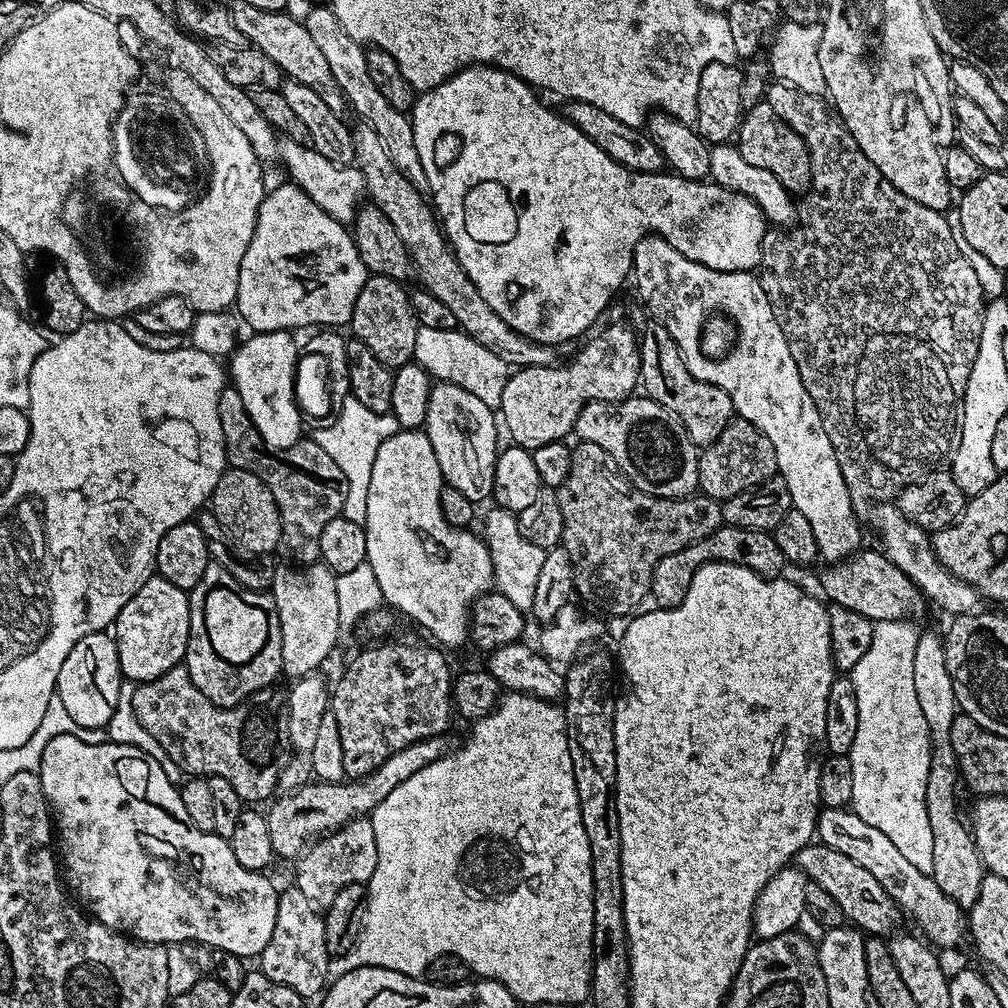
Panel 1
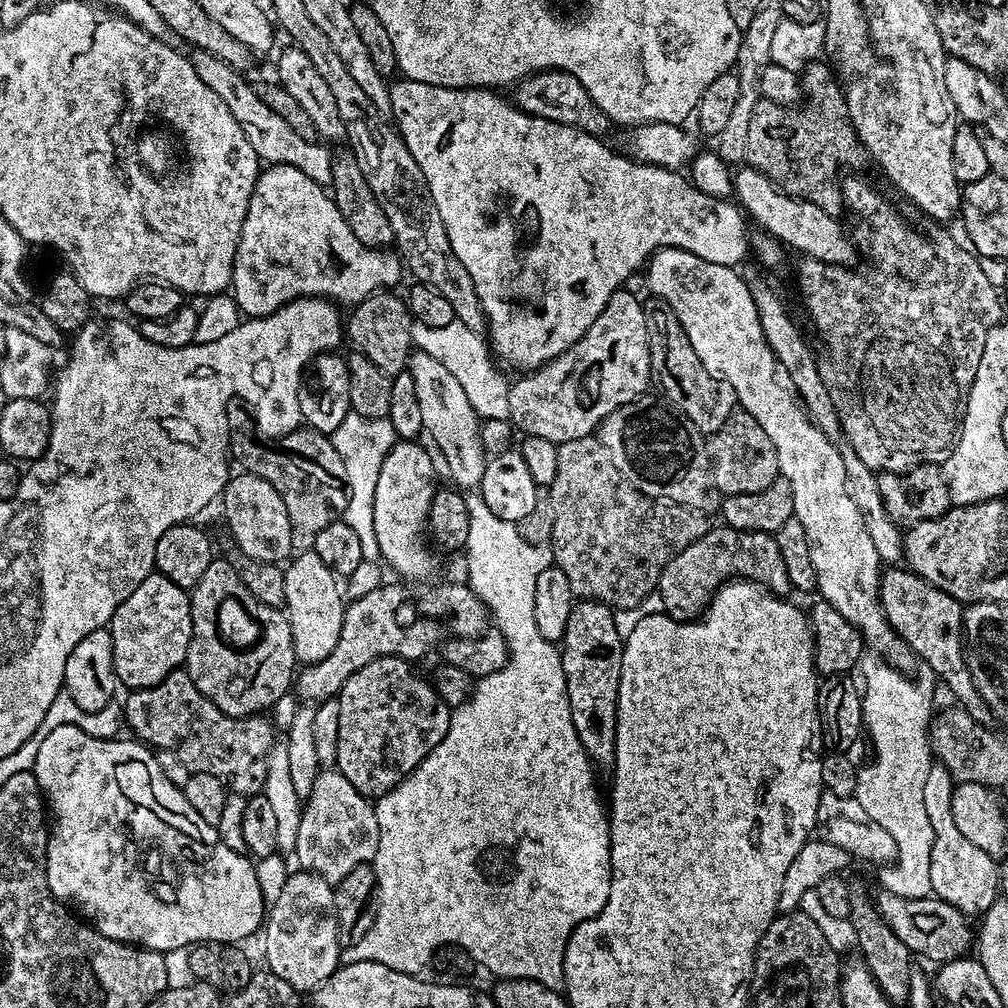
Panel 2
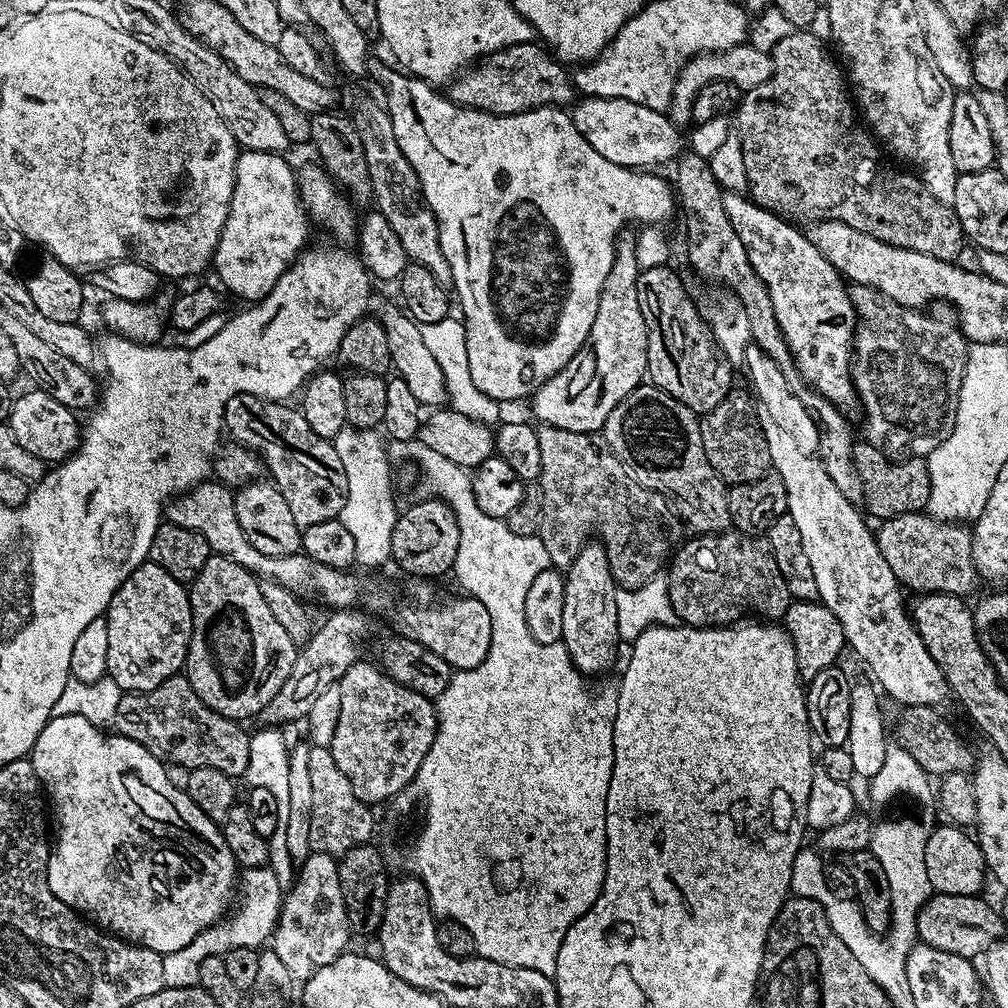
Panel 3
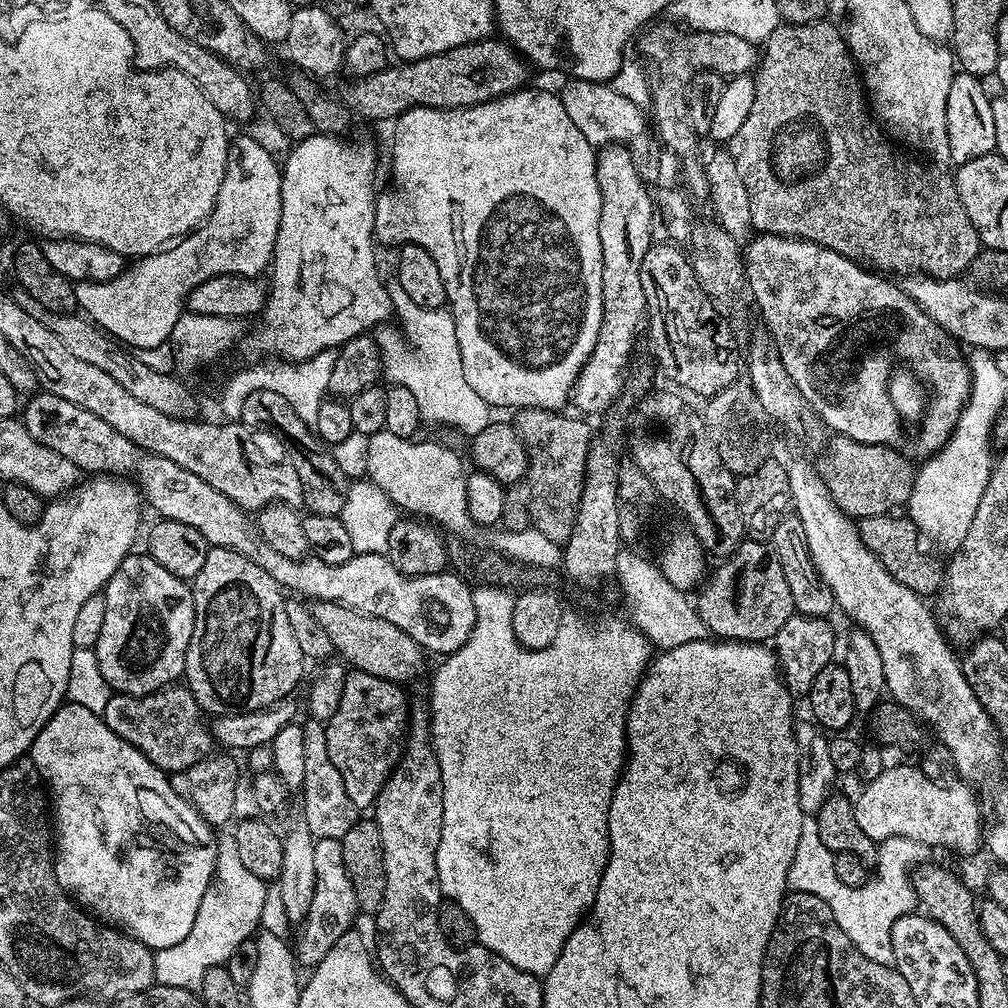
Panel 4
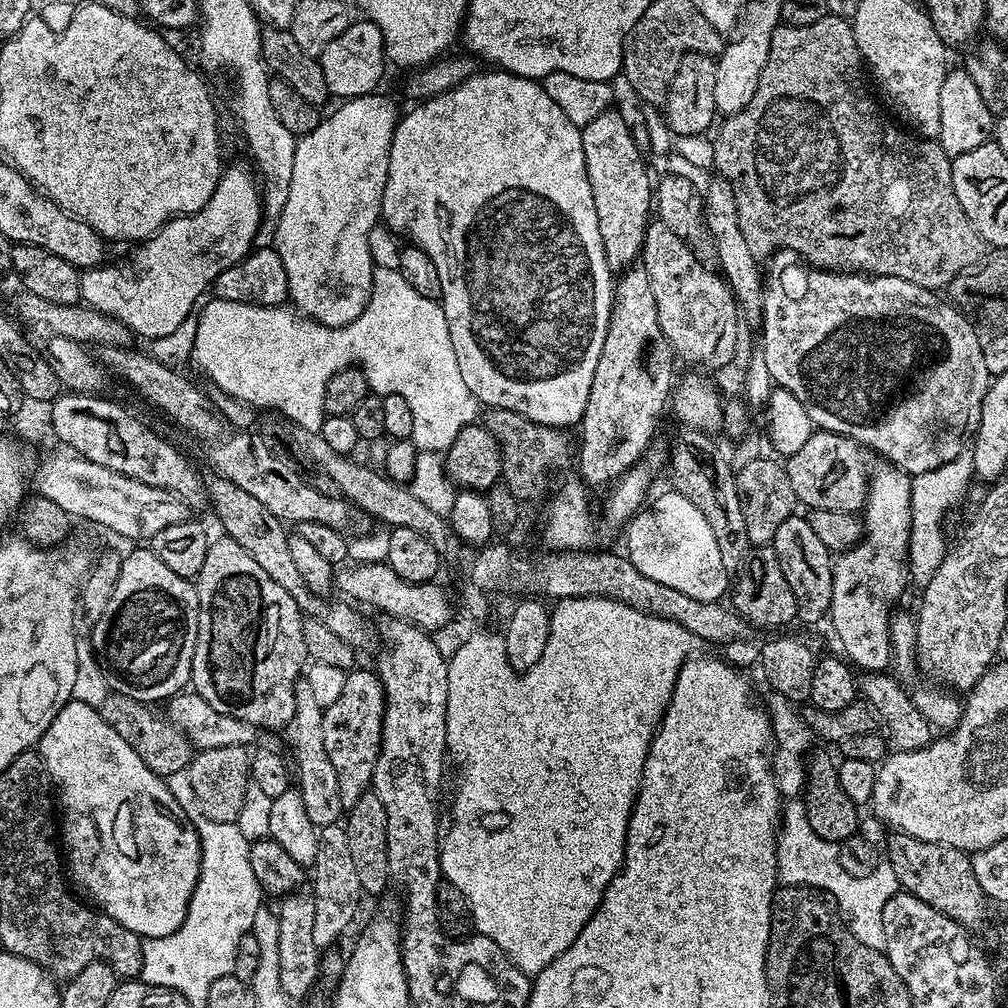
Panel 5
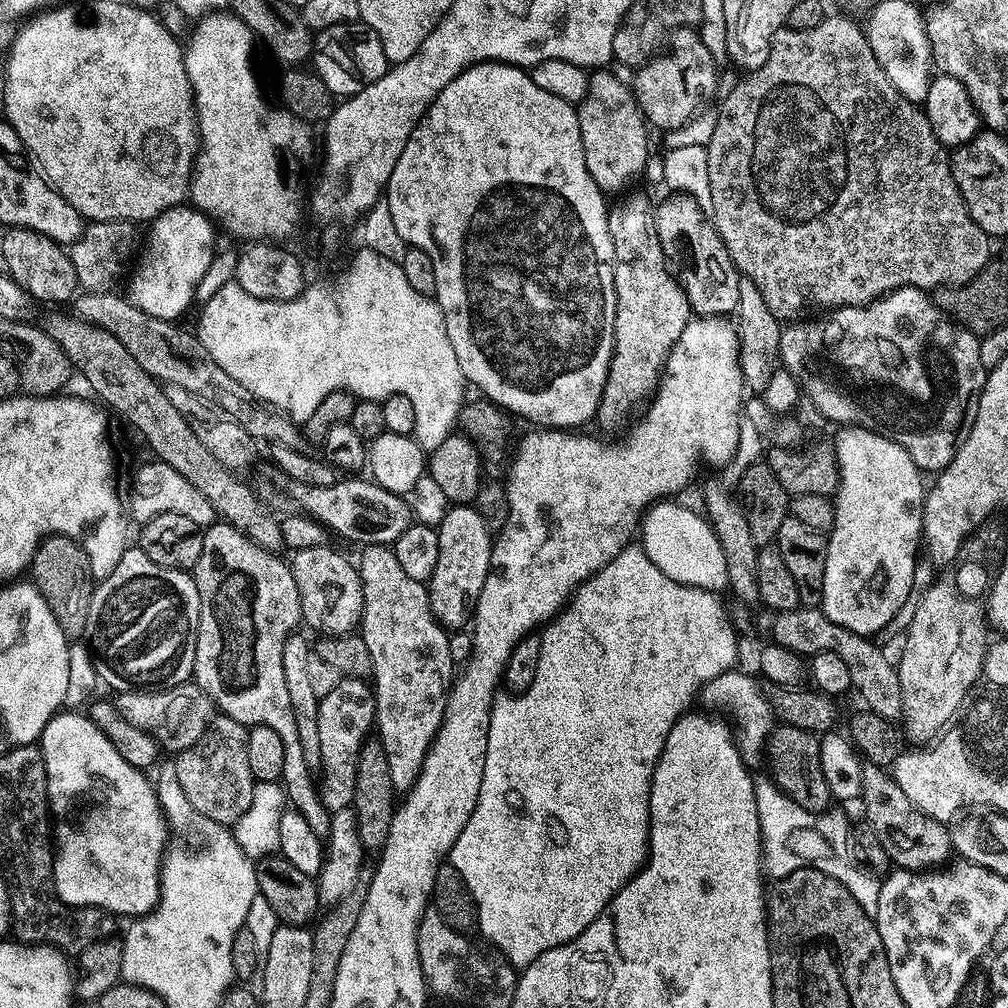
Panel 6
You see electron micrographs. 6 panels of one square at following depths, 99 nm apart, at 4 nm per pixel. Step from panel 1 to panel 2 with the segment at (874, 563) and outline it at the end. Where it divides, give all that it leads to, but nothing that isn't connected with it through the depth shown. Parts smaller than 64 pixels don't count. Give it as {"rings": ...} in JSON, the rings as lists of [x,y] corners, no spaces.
{"rings":[[[888,566],[880,573],[880,605],[900,639],[919,659],[921,656],[928,663],[928,672],[933,677],[944,679],[945,686],[956,695],[955,703],[966,709],[978,723],[988,724],[989,710],[984,697],[974,686],[974,678],[964,660],[964,608],[960,601],[938,590],[938,586],[926,582],[907,566]]]}

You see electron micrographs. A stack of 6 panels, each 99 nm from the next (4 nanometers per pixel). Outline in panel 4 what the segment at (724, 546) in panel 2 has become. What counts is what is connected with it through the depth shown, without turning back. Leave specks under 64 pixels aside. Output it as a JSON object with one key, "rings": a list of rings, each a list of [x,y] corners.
{"rings":[[[745,538],[716,568],[712,585],[704,596],[694,600],[698,615],[710,622],[717,637],[728,642],[768,642],[796,612],[794,598],[790,598],[790,586],[786,586],[786,574],[778,566],[769,545],[756,538]]]}

